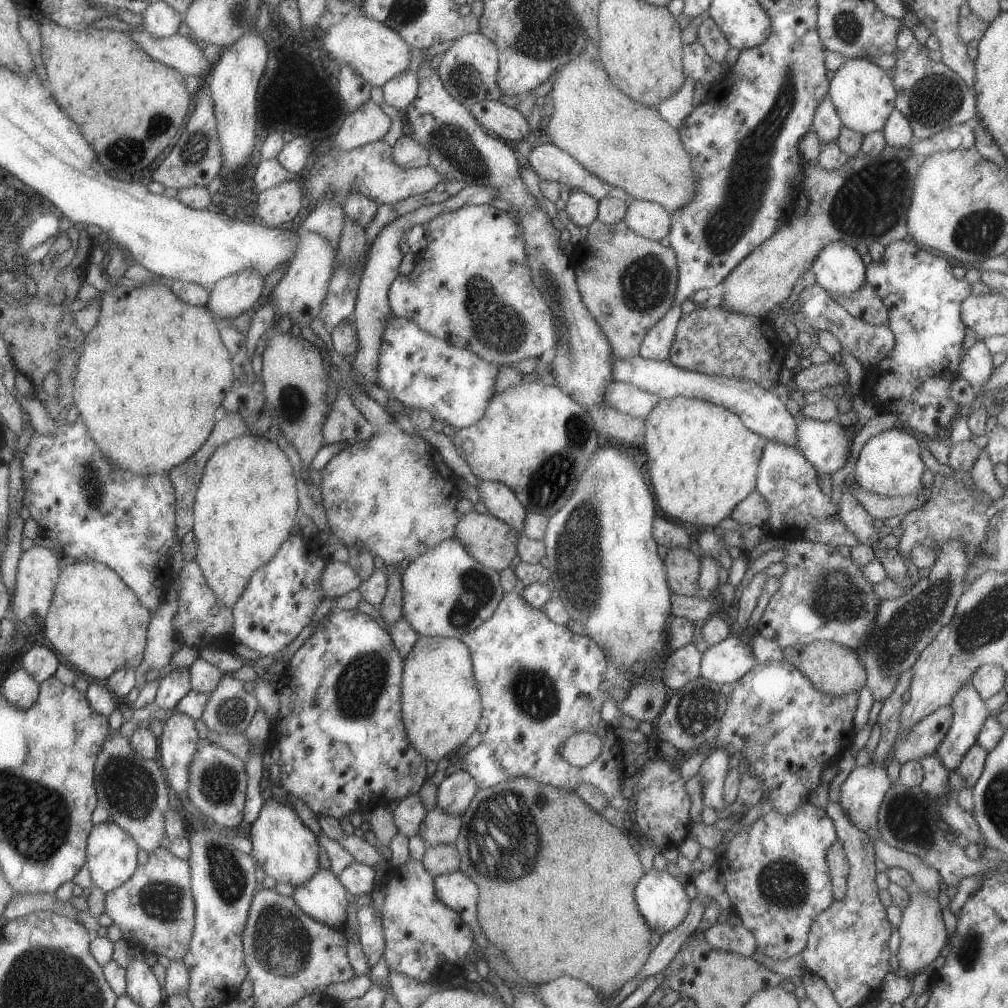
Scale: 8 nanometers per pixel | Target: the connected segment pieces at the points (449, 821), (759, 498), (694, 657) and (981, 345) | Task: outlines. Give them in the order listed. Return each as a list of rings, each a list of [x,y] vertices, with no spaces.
[[[440,807],[428,811],[419,828],[419,836],[428,846],[455,844],[461,828],[462,815],[449,815]]]
[[[754,490],[733,508],[730,517],[744,527],[764,527],[771,517],[771,510],[764,496]]]
[[[693,642],[672,651],[662,672],[666,688],[679,689],[700,677],[702,657],[703,652],[700,652]]]
[[[980,339],[965,352],[959,371],[974,390],[979,390],[990,380],[995,369],[992,357],[984,340]]]

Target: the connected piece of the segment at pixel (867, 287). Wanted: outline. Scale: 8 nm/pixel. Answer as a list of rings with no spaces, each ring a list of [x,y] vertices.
[[[867,280],[850,294],[835,295],[832,293],[831,297],[846,312],[856,318],[876,326],[889,324],[889,314],[881,296]]]

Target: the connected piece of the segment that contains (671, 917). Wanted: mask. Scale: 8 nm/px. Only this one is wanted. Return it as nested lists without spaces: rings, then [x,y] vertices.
[[[653,868],[638,881],[636,904],[651,930],[662,936],[686,918],[691,899],[684,888],[684,884],[665,869]]]

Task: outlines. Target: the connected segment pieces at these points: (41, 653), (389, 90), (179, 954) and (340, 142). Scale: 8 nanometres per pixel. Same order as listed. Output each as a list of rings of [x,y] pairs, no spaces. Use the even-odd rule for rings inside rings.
[[[34,646],[22,656],[22,668],[38,683],[54,676],[56,669],[63,662],[51,647]]]
[[[408,69],[391,78],[383,86],[383,95],[385,102],[399,111],[406,108],[418,96],[418,89],[417,72]]]
[[[157,847],[127,882],[105,895],[105,913],[123,932],[126,941],[146,946],[154,955],[162,954],[170,960],[184,959],[192,943],[196,917],[189,861]]]
[[[370,98],[345,118],[335,145],[339,149],[351,149],[383,139],[390,125],[390,117]]]

